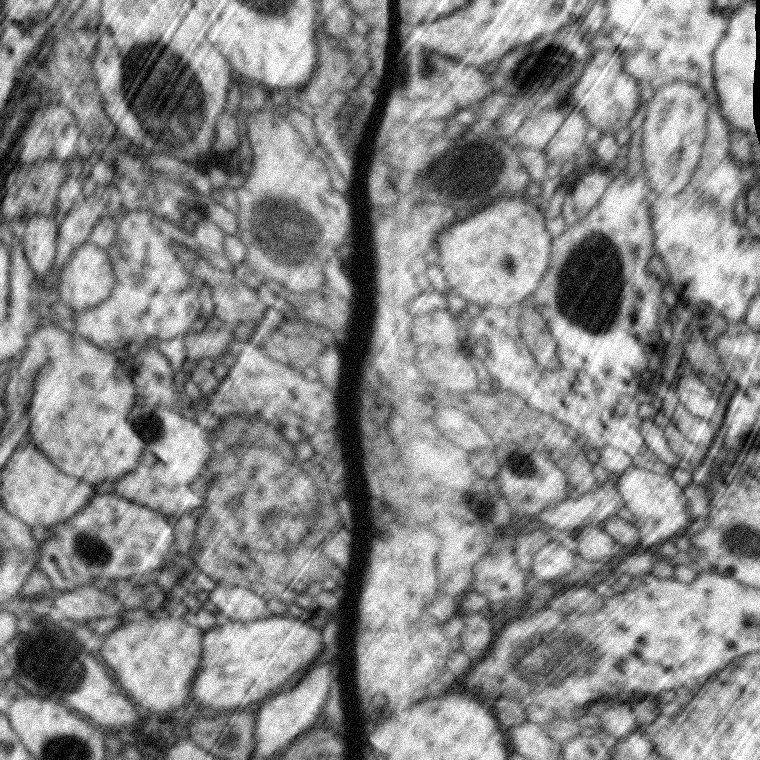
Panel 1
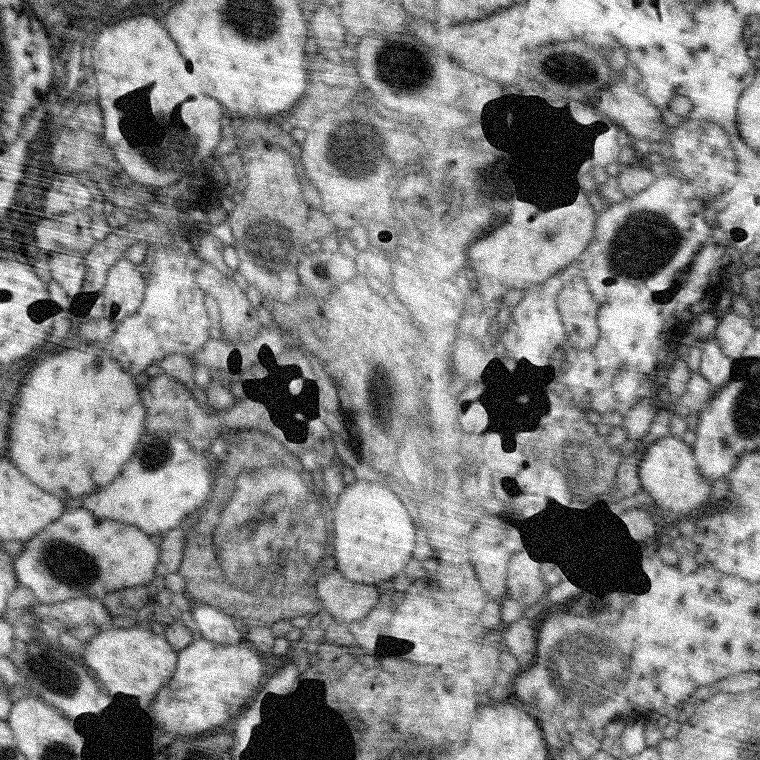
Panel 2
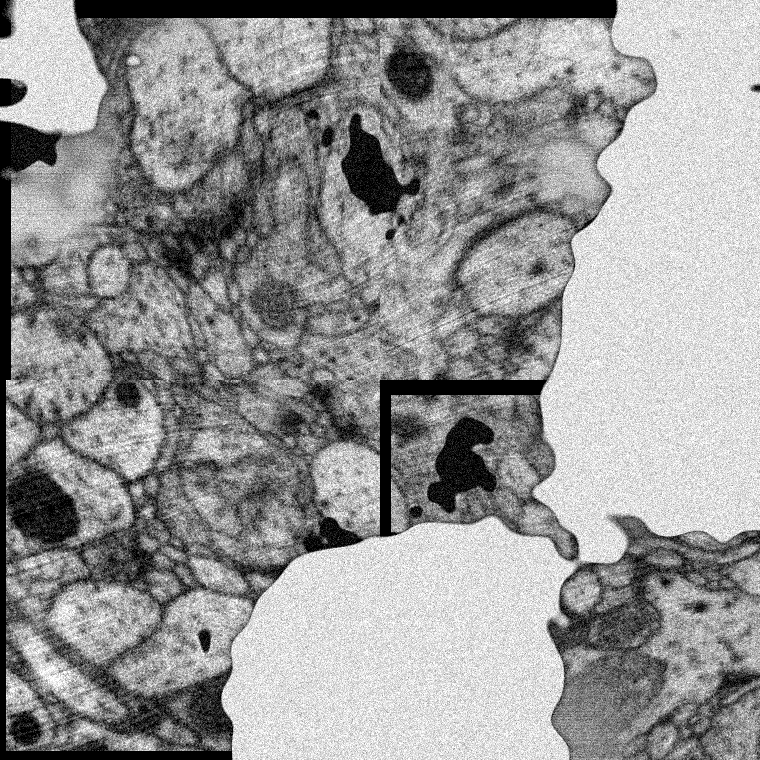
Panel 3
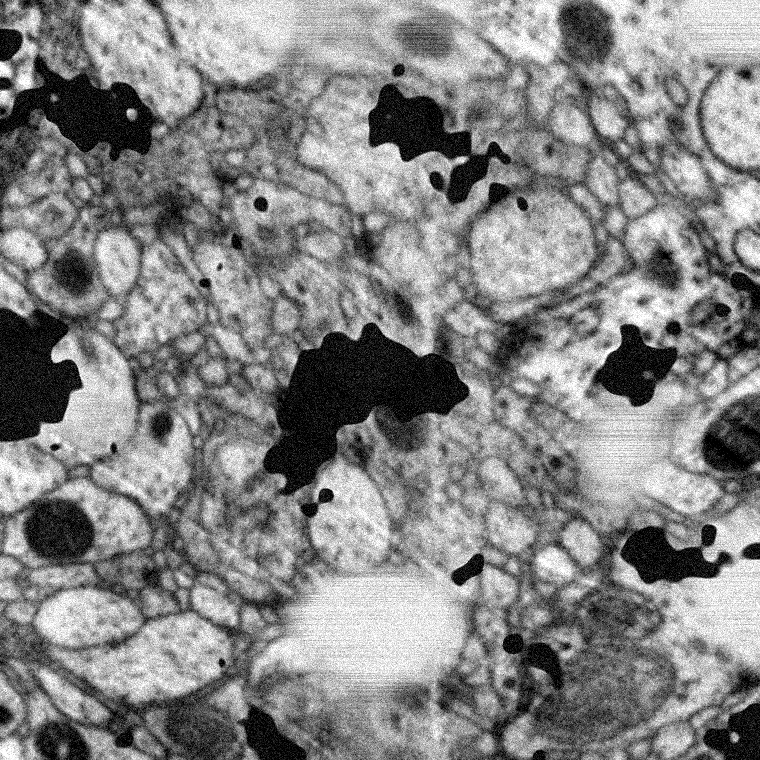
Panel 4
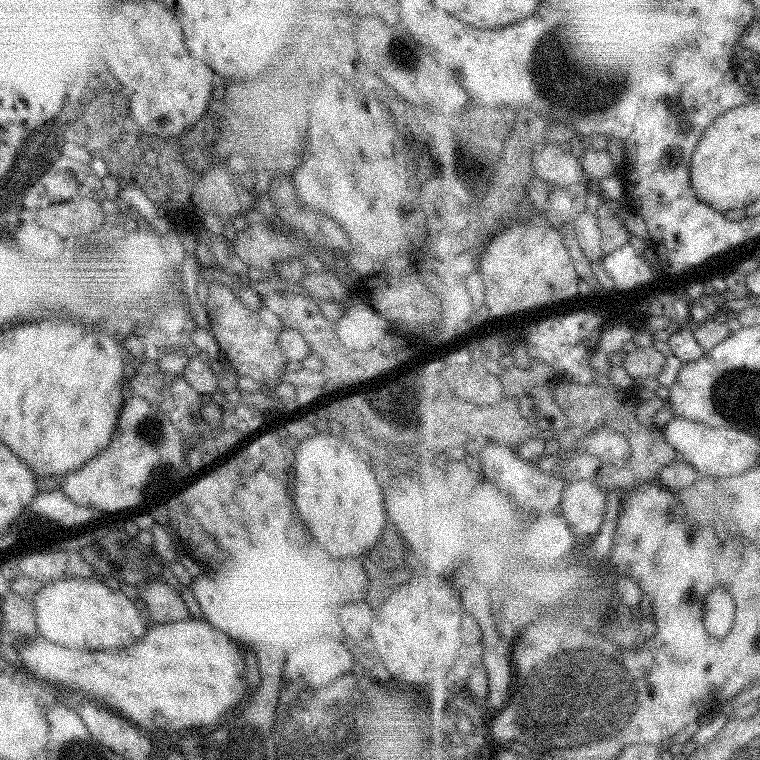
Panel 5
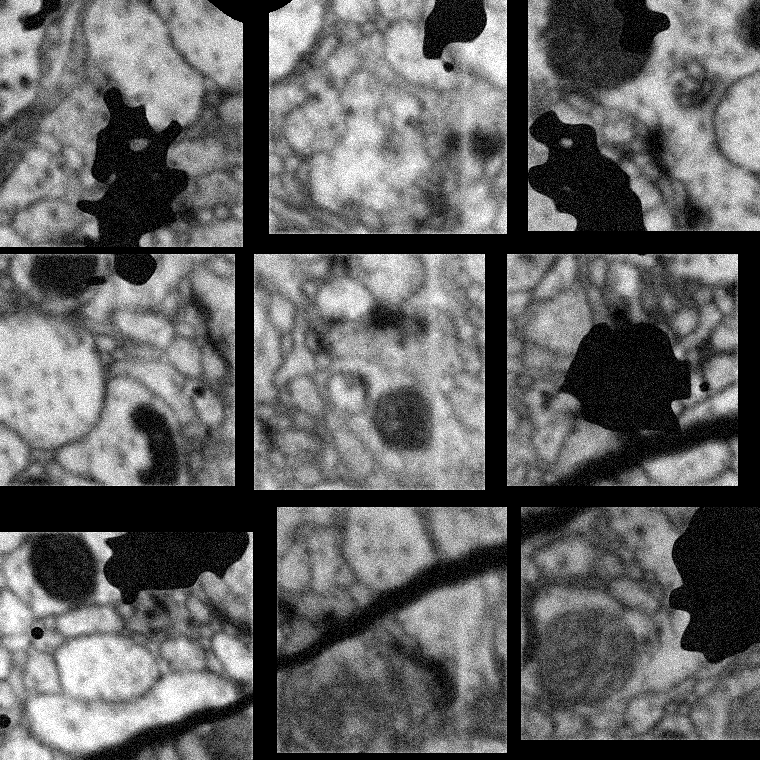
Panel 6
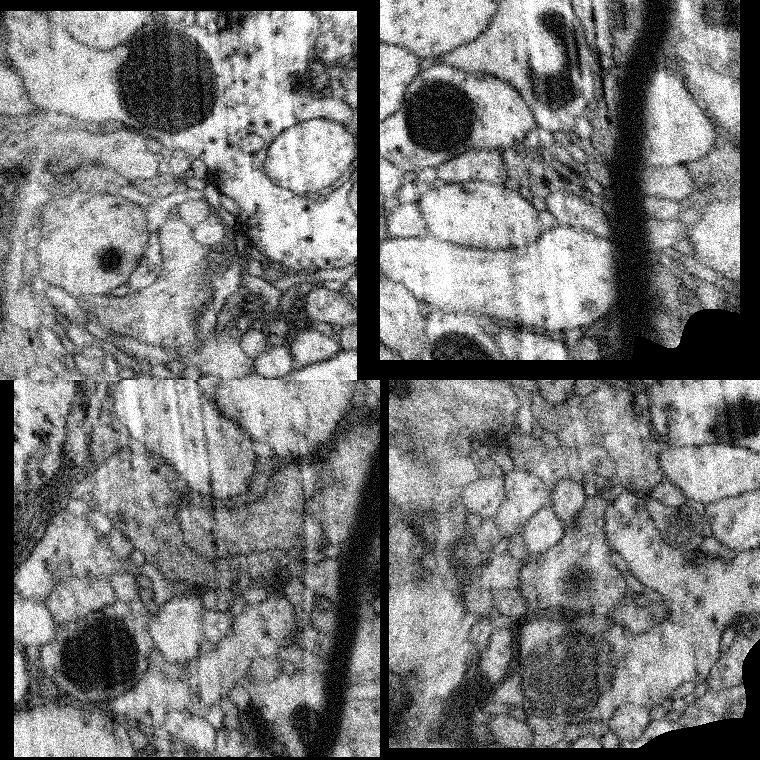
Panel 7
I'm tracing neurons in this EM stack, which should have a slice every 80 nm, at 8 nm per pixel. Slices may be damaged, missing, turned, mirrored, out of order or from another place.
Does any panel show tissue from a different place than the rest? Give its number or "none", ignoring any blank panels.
none

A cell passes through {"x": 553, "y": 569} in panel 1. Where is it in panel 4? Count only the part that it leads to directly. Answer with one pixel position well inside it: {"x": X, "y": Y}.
{"x": 553, "y": 564}

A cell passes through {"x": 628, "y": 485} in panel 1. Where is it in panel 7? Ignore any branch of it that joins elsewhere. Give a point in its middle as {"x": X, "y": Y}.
{"x": 709, "y": 473}

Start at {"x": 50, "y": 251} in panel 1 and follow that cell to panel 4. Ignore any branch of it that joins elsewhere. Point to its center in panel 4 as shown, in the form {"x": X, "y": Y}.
{"x": 18, "y": 246}

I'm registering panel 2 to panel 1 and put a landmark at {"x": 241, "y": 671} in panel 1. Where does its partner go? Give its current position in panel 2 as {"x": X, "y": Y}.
{"x": 208, "y": 695}

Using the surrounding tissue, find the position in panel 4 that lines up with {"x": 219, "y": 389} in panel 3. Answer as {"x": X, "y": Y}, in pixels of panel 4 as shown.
{"x": 238, "y": 385}

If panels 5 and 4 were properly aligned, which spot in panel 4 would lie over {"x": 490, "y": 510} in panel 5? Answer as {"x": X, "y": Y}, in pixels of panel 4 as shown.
{"x": 491, "y": 531}

